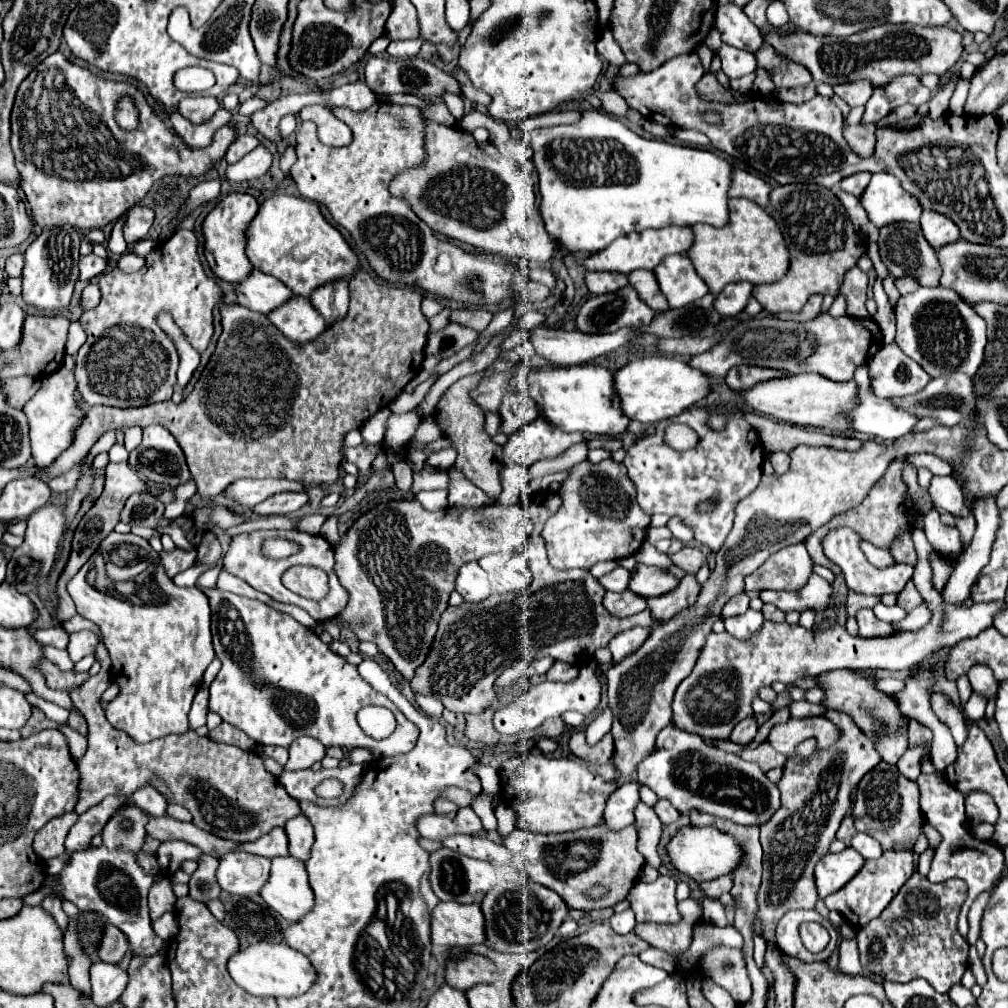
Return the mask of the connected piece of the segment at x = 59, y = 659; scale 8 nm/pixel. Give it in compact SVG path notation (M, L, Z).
M44 645L44 653L46 653L48 661L52 661L52 663L54 663L56 667L60 667L62 671L72 671L72 669L74 669L74 663L70 661L70 657L68 657L66 651L60 651L60 649L56 649L56 647Z

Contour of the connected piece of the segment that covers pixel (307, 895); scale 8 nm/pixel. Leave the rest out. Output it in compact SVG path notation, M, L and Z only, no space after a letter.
M290 855L272 859L270 879L260 895L290 923L300 921L314 905L314 893L308 885L306 869Z

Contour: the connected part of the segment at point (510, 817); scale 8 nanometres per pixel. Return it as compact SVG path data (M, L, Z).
M500 803L500 805L496 807L496 817L498 817L498 833L500 833L500 837L504 839L504 837L508 837L508 833L512 833L512 831L516 829L514 811L510 811L508 805Z

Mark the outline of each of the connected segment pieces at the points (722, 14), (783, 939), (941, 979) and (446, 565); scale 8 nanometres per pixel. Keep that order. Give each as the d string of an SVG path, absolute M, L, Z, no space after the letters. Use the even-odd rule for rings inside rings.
M738 5L718 7L716 29L720 31L722 43L732 45L736 49L756 53L764 45L764 39L762 39L758 27L744 15L742 7L738 7Z
M814 909L812 911L788 911L784 917L782 917L782 921L778 923L778 927L776 927L776 945L778 945L778 949L782 949L782 953L786 953L788 957L796 957L796 959L800 959L800 961L806 961L806 963L814 963L814 961L826 961L832 953L834 953L834 949L838 947L838 933L836 933L836 929L834 929L834 925L828 921L828 919L824 919L824 917L820 917ZM806 921L816 921L816 923L820 923L822 927L826 927L828 931L830 931L830 943L828 943L828 947L824 949L824 951L820 951L820 953L810 953L804 945L802 945L802 941L800 941L800 925L802 923L806 923Z
M918 871L908 879L908 885L900 889L900 893L892 899L892 905L884 909L884 913L876 919L872 919L868 925L858 929L858 949L860 949L860 963L874 973L884 975L888 981L896 983L908 983L916 977L922 977L930 981L930 985L938 993L948 993L948 989L954 983L960 983L964 971L968 969L968 943L958 933L956 921L962 903L966 901L966 885L960 879L950 879L944 883L930 883L924 875L918 875Z
M412 497L380 503L350 527L336 549L334 573L344 589L348 589L348 605L340 617L354 625L360 641L376 643L404 679L410 681L416 667L428 657L440 615L446 611L448 597L454 591L460 565L486 555L504 557L496 565L495 580L490 583L493 586L493 582L500 582L504 571L512 571L507 562L514 553L524 553L526 557L530 533L532 519L522 505L492 505L484 511L448 507L432 513ZM484 515L498 517L500 525L494 531L482 527L480 521ZM406 561L414 577L406 577Z

